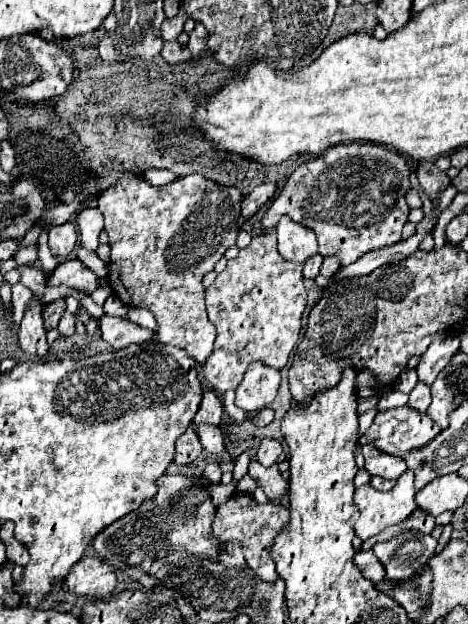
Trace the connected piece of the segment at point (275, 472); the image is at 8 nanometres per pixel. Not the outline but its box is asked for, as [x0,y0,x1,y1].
[249,459,289,501]

